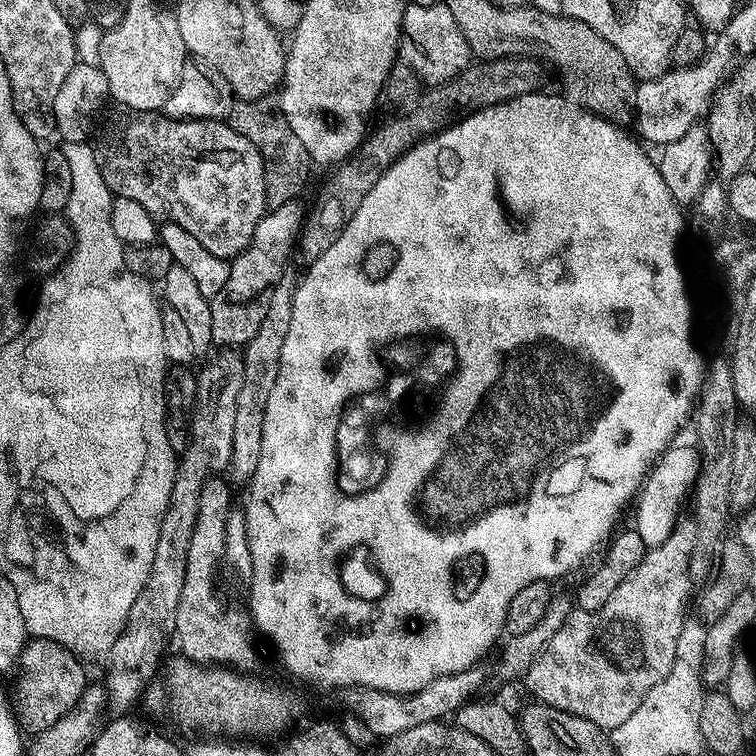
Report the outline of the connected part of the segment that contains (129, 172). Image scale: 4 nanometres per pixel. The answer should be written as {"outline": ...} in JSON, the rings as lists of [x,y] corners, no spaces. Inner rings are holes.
{"outline":[[[124,110],[121,116],[116,116],[104,128],[100,141],[95,141],[96,157],[98,158],[98,170],[102,170],[102,178],[106,178],[106,186],[111,190],[113,197],[121,196],[130,198],[130,202],[138,202],[142,210],[149,212],[153,218],[160,222],[177,224],[182,226],[189,234],[194,234],[210,254],[218,254],[223,260],[231,261],[254,238],[254,226],[264,217],[266,211],[266,182],[264,181],[264,160],[260,152],[242,134],[238,134],[224,120],[175,120],[164,115],[163,111],[143,112],[142,110]]]}

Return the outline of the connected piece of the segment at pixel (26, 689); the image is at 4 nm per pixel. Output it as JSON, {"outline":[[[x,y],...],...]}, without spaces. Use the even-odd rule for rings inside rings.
{"outline":[[[29,639],[18,659],[20,684],[10,691],[10,704],[18,717],[18,724],[25,733],[39,734],[46,731],[58,718],[62,718],[82,698],[90,677],[84,673],[81,657],[58,642]]]}

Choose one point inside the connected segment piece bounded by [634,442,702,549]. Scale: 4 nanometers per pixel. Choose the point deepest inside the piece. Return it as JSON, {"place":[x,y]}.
{"place":[671,480]}

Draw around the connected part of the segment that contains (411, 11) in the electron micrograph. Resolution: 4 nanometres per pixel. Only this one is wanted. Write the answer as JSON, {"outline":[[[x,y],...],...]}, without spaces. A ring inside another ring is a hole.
{"outline":[[[437,2],[434,6],[414,6],[409,3],[405,7],[398,52],[403,63],[409,64],[428,86],[453,80],[459,72],[468,69],[473,59],[458,22],[454,22],[454,14],[450,14],[450,10],[442,2]]]}

